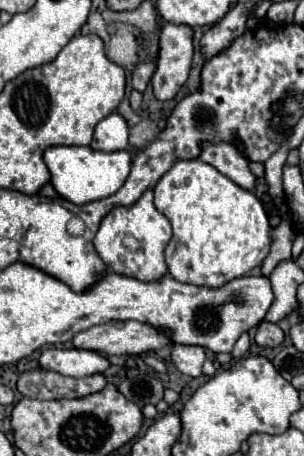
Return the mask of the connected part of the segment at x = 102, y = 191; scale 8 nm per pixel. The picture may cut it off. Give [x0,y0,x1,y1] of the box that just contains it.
[43,147,131,205]

